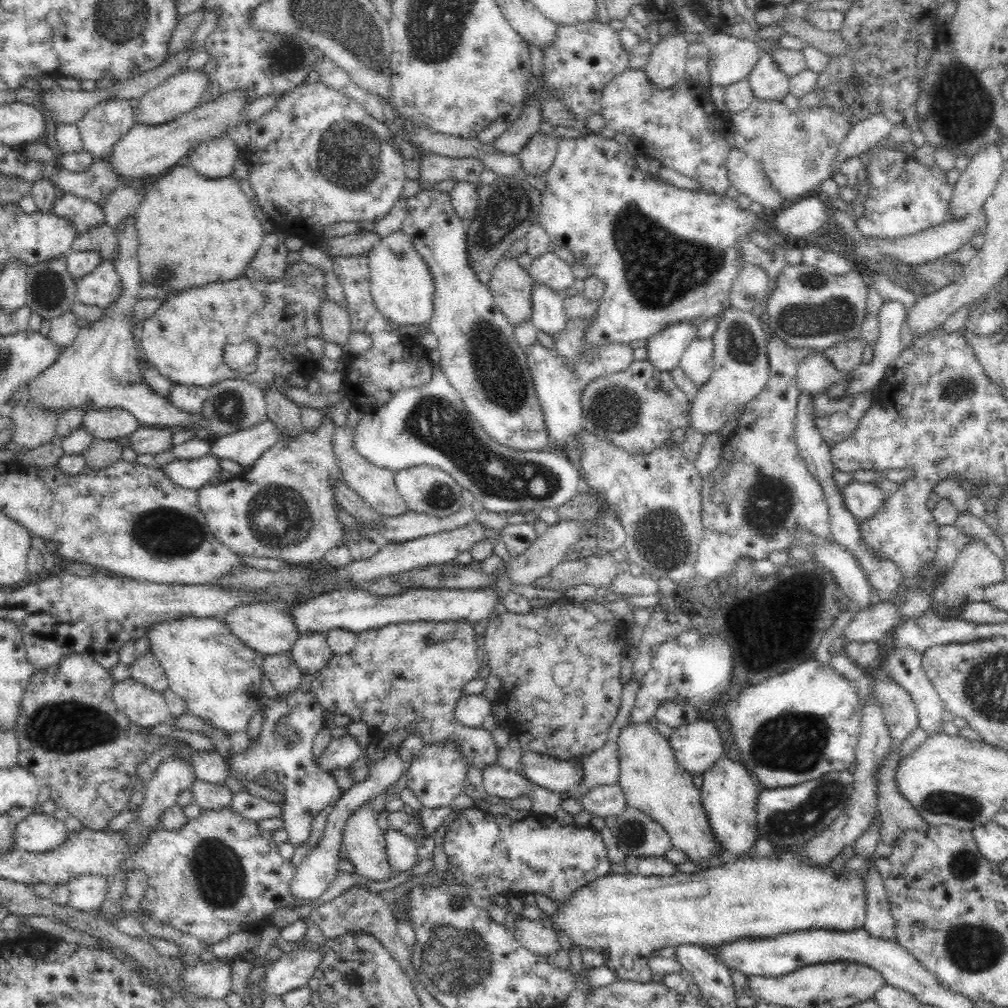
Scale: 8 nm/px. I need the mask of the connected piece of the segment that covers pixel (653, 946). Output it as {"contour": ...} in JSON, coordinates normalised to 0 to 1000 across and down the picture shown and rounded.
{"contour":[[[784,843],[768,849],[758,849],[758,851],[744,851],[735,848],[728,852],[722,852],[716,858],[706,858],[704,860],[695,860],[688,867],[671,866],[667,869],[639,869],[634,867],[609,867],[605,866],[578,880],[571,882],[561,894],[552,896],[553,903],[550,907],[543,907],[543,913],[546,913],[547,919],[551,923],[560,925],[570,938],[576,941],[596,944],[600,948],[600,957],[606,960],[613,973],[626,972],[627,974],[640,975],[647,972],[645,959],[641,958],[641,952],[648,946],[649,942],[657,942],[661,938],[673,938],[694,938],[701,940],[713,939],[717,937],[732,933],[736,930],[767,930],[776,926],[799,924],[804,922],[817,922],[830,924],[846,924],[856,921],[858,918],[859,892],[856,881],[856,873],[851,865],[842,865],[837,867],[828,867],[823,860],[812,861],[806,858],[800,858],[794,851],[790,851]]]}

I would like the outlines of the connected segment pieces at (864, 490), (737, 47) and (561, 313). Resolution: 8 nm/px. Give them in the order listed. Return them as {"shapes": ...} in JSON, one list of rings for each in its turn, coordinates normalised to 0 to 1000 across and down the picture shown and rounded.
{"shapes":[[[[847,476],[835,484],[839,504],[852,517],[869,512],[875,506],[877,496],[881,492],[882,490],[877,489],[869,479],[855,479]]],[[[702,28],[694,34],[694,42],[703,50],[703,78],[707,84],[717,86],[741,77],[758,52],[746,37],[732,39],[718,31]]],[[[528,282],[528,321],[547,334],[562,325],[559,292],[540,282]]]]}

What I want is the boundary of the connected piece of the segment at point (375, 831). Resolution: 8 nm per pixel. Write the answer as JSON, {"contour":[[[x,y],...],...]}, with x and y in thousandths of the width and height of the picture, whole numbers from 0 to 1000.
{"contour":[[[367,798],[349,806],[339,827],[339,835],[353,867],[365,873],[385,873],[392,866],[386,857],[382,840],[382,825],[374,816]]]}

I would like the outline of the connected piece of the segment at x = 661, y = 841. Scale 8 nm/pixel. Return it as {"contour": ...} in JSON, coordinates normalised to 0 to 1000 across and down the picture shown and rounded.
{"contour":[[[622,800],[610,813],[607,827],[622,849],[654,850],[668,840],[659,820],[632,802]]]}

